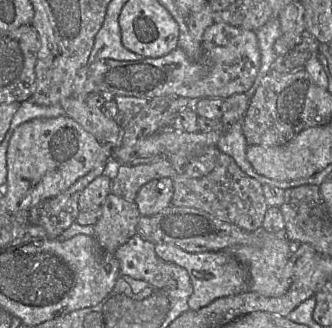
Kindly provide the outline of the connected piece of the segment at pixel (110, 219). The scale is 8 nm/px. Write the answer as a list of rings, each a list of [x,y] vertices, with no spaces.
[[[109,193],[102,204],[103,214],[94,225],[94,238],[99,247],[109,253],[126,243],[136,234],[141,217],[134,201]]]

